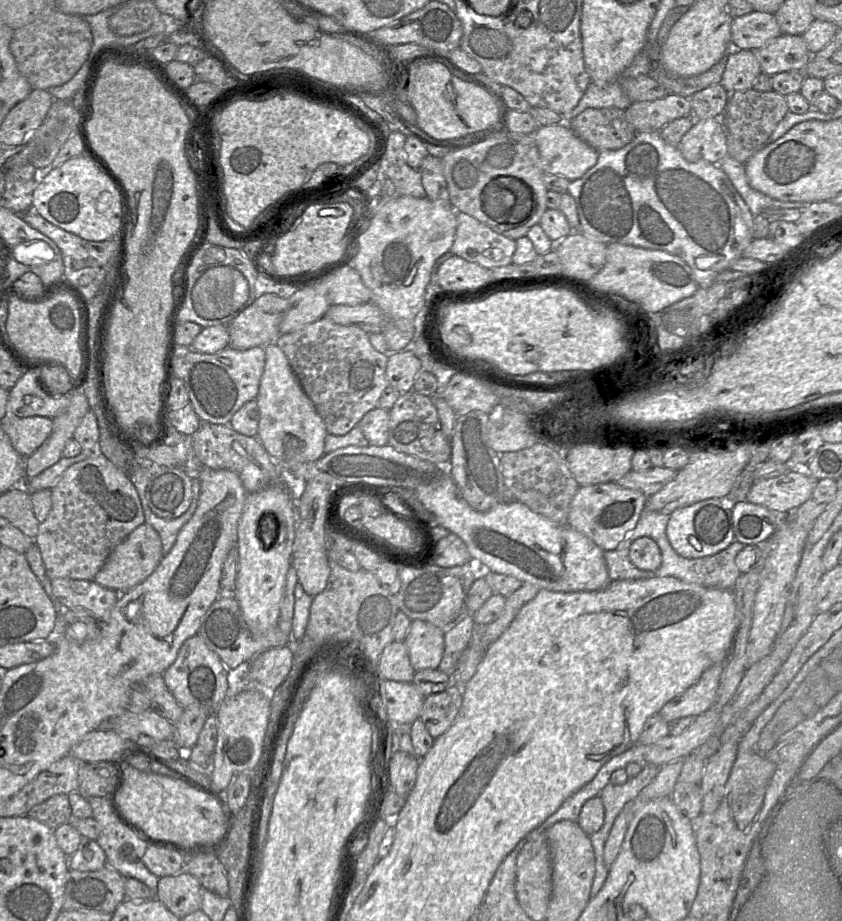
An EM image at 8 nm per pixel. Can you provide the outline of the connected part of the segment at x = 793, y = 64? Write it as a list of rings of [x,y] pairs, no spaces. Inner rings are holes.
[[[781,34],[764,47],[754,51],[763,74],[802,71],[812,57],[802,36]]]

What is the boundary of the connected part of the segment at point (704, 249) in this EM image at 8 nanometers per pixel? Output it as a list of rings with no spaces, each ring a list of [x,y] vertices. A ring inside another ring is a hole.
[[[644,131],[637,134],[628,145],[617,150],[598,151],[597,163],[581,178],[570,181],[567,192],[576,203],[579,216],[579,230],[594,240],[609,243],[620,243],[652,250],[666,251],[680,257],[691,268],[699,288],[707,288],[717,281],[717,275],[729,264],[743,256],[744,250],[753,241],[754,216],[748,205],[736,190],[727,174],[717,165],[708,161],[690,162],[680,152],[678,146],[667,143],[660,131]]]

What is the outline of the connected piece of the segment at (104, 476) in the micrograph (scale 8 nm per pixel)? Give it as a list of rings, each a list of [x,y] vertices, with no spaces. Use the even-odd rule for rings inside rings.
[[[92,451],[91,457],[67,468],[58,483],[51,489],[52,508],[47,518],[39,524],[38,533],[34,538],[50,579],[93,580],[115,546],[135,528],[145,523],[138,492],[129,476],[103,454]]]

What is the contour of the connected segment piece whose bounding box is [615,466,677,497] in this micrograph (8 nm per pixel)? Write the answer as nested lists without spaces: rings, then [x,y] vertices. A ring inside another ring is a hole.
[[[651,467],[645,471],[629,471],[615,483],[623,488],[638,490],[647,497],[658,492],[677,474],[676,470],[662,467]]]

